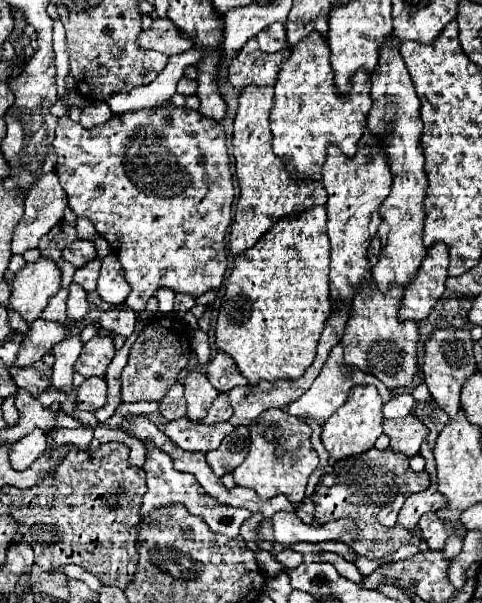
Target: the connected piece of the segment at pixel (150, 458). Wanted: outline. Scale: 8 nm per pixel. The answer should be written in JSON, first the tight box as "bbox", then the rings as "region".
{"bbox":[139,440,251,538],"region":[[[147,440],[147,442],[145,442],[145,448],[147,448],[147,458],[145,458],[145,464],[141,466],[141,470],[145,472],[147,492],[145,492],[143,504],[141,504],[141,508],[139,508],[139,518],[141,518],[143,522],[147,522],[151,528],[157,526],[157,518],[153,518],[151,514],[153,514],[155,510],[161,510],[161,508],[169,506],[169,504],[179,502],[179,504],[183,504],[193,516],[199,516],[199,518],[211,528],[211,532],[215,532],[215,534],[225,534],[225,536],[231,536],[231,538],[239,536],[239,526],[241,526],[243,520],[247,520],[249,514],[251,514],[247,508],[233,508],[233,506],[219,504],[215,498],[211,498],[211,496],[199,486],[199,482],[195,480],[193,474],[185,474],[185,472],[175,470],[173,458],[171,458],[167,452],[163,452],[161,448],[157,448],[153,440]]]}

